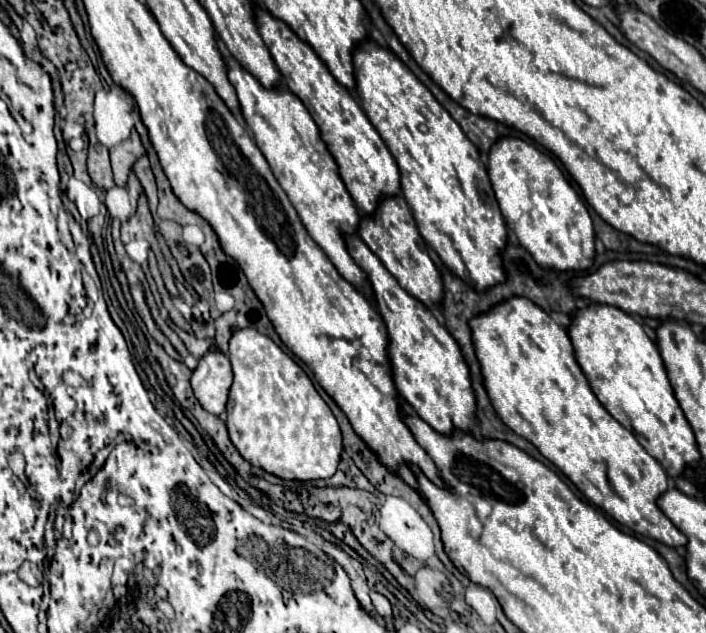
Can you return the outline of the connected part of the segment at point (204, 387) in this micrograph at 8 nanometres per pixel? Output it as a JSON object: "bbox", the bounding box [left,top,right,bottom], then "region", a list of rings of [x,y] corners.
{"bbox":[192,351,232,415],"region":[[[210,351],[192,373],[192,389],[200,405],[212,415],[224,415],[232,385],[232,365],[222,351]]]}

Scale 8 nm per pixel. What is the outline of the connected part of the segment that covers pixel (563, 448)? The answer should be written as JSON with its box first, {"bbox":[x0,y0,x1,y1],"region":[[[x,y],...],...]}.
{"bbox":[470,297,688,547],"region":[[[514,297],[496,305],[488,313],[474,317],[470,327],[476,355],[482,365],[484,385],[498,417],[514,433],[528,439],[580,489],[580,493],[590,503],[606,511],[620,525],[626,525],[644,537],[650,535],[668,547],[686,547],[688,539],[658,507],[658,497],[668,491],[668,475],[664,467],[654,457],[650,457],[636,441],[636,437],[600,405],[588,385],[588,379],[576,363],[572,341],[566,329],[562,329],[546,311],[542,311],[526,297]]]}

